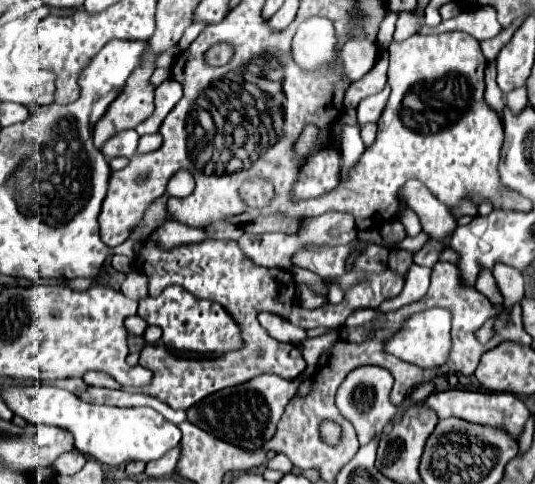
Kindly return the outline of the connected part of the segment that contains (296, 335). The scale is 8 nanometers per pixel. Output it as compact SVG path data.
M263 312L261 315L258 315L258 321L261 323L261 327L267 329L267 333L269 333L273 339L277 339L277 341L301 345L301 343L307 339L305 329L295 327L295 325L287 323L285 319L281 319L281 317L277 317L277 315L271 315L269 312Z

